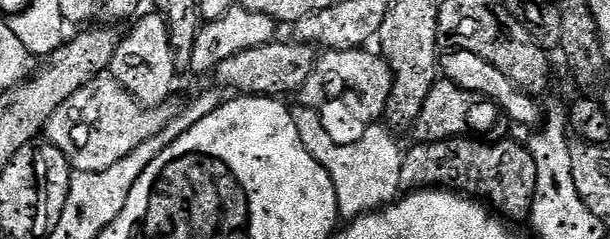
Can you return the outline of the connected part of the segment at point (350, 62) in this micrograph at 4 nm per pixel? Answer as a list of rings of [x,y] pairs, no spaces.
[[[370,50],[323,51],[317,57],[312,74],[308,74],[308,82],[304,82],[300,90],[301,103],[318,111],[332,142],[337,144],[354,144],[386,115],[394,79],[381,55],[374,53],[373,56],[366,51]]]

